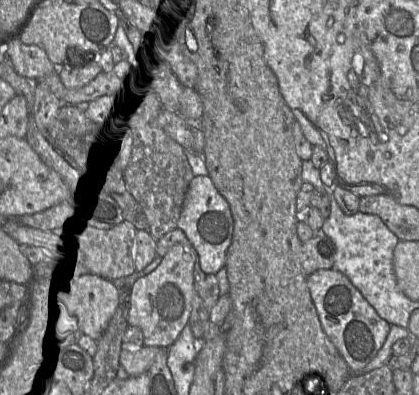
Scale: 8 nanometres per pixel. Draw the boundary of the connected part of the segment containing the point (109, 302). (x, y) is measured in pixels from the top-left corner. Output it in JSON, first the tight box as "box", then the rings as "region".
{"box":[68,272,118,341],"region":[[[93,272],[77,277],[68,306],[77,318],[79,333],[97,341],[114,316],[118,301],[113,281]]]}

